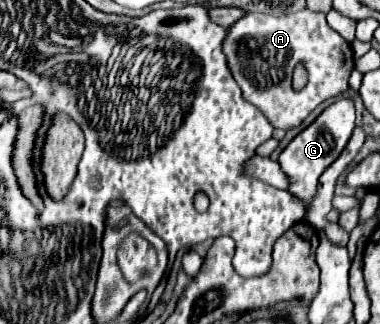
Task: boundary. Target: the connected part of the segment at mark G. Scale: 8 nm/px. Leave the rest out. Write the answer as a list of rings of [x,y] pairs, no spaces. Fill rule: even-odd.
[[[339,99],[333,105],[329,105],[309,127],[305,127],[293,141],[281,151],[279,155],[279,165],[281,169],[291,177],[291,187],[289,191],[297,195],[305,207],[309,205],[311,197],[315,195],[317,181],[321,173],[341,155],[343,147],[347,145],[351,133],[355,127],[355,103],[353,99]]]

